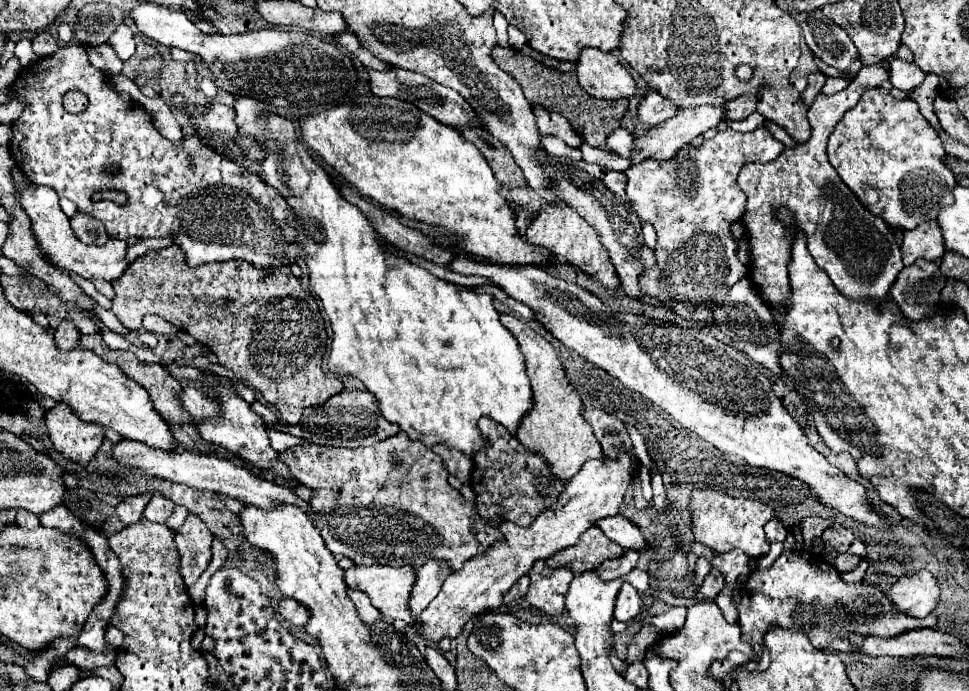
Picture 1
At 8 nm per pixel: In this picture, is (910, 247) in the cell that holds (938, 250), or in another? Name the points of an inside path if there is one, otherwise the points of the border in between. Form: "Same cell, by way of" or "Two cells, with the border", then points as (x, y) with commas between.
Same cell, by way of (935, 247)

